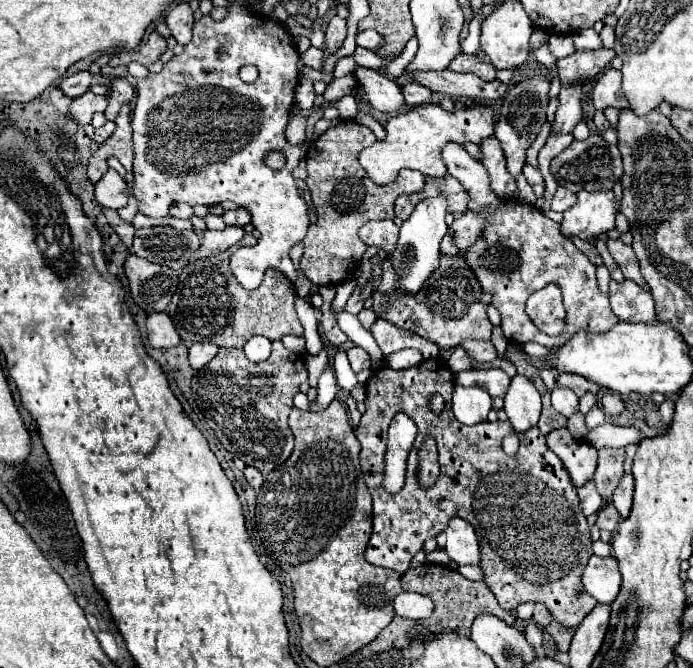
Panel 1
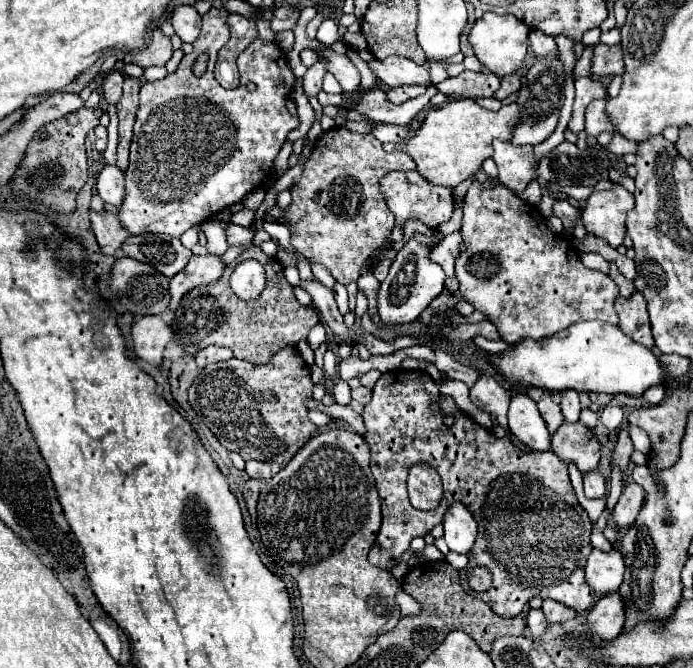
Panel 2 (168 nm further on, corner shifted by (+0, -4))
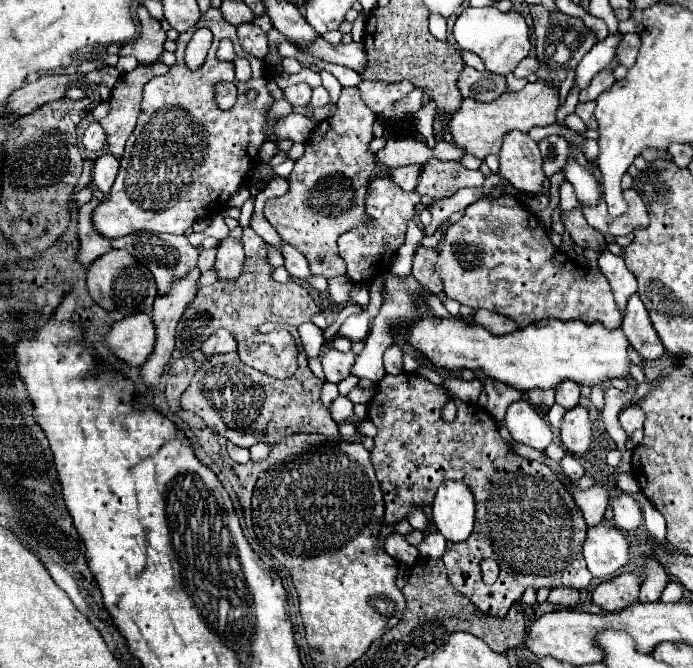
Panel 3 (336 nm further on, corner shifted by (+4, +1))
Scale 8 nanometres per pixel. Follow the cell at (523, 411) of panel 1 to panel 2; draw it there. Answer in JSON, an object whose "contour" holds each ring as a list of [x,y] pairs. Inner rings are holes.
{"contour":[[[517,393],[511,399],[509,431],[531,451],[551,449],[551,433],[547,431],[547,425],[537,411],[537,403],[525,393]]]}

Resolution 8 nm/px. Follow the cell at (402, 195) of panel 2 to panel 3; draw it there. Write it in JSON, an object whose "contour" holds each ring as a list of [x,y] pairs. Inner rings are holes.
{"contour":[[[375,176],[371,180],[367,196],[367,214],[375,220],[375,228],[351,230],[339,238],[339,254],[347,262],[347,276],[353,282],[369,282],[389,270],[391,258],[405,240],[405,228],[413,220],[417,204],[421,204],[421,196],[415,190],[405,192],[389,176]]]}

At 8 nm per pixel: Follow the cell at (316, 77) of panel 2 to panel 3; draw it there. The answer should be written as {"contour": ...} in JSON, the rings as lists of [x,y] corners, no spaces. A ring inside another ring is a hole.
{"contour":[[[307,82],[293,84],[293,86],[285,88],[283,92],[285,92],[285,98],[287,98],[293,106],[305,106],[305,104],[309,104],[309,100],[311,100],[311,86],[309,86]]]}

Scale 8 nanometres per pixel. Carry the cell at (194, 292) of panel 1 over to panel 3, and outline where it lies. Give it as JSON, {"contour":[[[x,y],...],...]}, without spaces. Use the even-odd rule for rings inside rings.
{"contour":[[[245,228],[241,238],[245,247],[245,264],[241,274],[235,280],[217,280],[211,286],[205,286],[197,292],[197,298],[187,306],[183,318],[177,324],[177,350],[199,350],[201,344],[219,328],[229,330],[239,340],[239,356],[251,368],[265,372],[273,378],[287,378],[293,376],[297,368],[297,352],[279,352],[271,354],[271,340],[257,332],[257,328],[265,322],[281,322],[301,326],[311,322],[313,316],[321,314],[323,308],[317,306],[313,296],[307,292],[305,286],[297,282],[279,284],[273,280],[273,266],[267,260],[268,245],[252,228]],[[249,240],[249,242],[247,242]],[[251,244],[251,246],[249,246]],[[239,304],[243,308],[239,308]]]}

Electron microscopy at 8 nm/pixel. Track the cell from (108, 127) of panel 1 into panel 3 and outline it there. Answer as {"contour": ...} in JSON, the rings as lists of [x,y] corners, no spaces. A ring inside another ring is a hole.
{"contour":[[[91,122],[89,124],[89,128],[85,130],[85,134],[83,134],[83,146],[87,148],[87,150],[93,150],[93,152],[99,152],[99,150],[103,150],[103,146],[105,146],[105,130],[103,128],[99,128],[101,124],[97,124],[97,122]]]}

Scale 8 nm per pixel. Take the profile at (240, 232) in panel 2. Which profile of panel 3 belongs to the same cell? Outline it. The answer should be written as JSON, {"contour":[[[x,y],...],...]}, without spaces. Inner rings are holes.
{"contour":[[[223,238],[217,246],[217,260],[215,260],[215,270],[221,280],[231,280],[239,276],[241,266],[243,266],[245,254],[243,254],[243,244],[237,238]]]}

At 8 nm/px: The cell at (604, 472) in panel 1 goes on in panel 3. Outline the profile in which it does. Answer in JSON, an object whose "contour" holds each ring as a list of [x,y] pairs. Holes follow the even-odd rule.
{"contour":[[[637,406],[627,408],[627,410],[619,416],[619,422],[621,422],[623,430],[625,430],[629,436],[631,436],[637,428],[643,428],[643,420],[645,420],[645,416],[643,416],[641,408],[637,408]]]}

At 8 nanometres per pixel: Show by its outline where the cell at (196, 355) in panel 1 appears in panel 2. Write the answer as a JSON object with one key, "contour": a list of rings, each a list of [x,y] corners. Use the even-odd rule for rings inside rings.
{"contour":[[[215,345],[213,347],[207,347],[207,349],[201,349],[199,353],[195,353],[195,361],[197,361],[199,367],[205,367],[209,363],[227,361],[231,357],[233,357],[231,349],[227,349],[227,347],[215,347]]]}

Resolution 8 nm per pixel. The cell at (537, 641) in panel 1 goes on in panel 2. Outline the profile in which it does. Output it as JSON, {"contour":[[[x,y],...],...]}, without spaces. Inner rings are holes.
{"contour":[[[529,609],[527,613],[527,627],[533,635],[533,639],[539,639],[547,627],[547,621],[545,621],[545,615],[541,609]]]}

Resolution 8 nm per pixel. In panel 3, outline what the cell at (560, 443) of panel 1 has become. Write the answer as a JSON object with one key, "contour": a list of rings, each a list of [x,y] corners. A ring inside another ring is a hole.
{"contour":[[[577,406],[573,410],[567,410],[567,414],[561,420],[559,432],[561,432],[561,442],[565,450],[571,452],[573,456],[583,456],[591,450],[593,424],[585,408]]]}

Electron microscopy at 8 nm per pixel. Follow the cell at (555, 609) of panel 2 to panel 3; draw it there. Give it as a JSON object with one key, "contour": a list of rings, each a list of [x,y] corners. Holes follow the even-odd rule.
{"contour":[[[555,588],[551,590],[547,602],[561,606],[561,608],[575,608],[579,602],[579,592],[575,592],[573,588],[559,588],[559,590]]]}

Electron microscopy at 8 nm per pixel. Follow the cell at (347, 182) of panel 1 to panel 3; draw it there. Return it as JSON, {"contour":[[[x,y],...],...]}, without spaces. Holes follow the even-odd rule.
{"contour":[[[343,88],[337,102],[337,114],[319,122],[305,142],[305,154],[295,162],[287,178],[289,192],[265,202],[265,218],[287,244],[303,252],[315,276],[343,276],[345,264],[337,252],[337,238],[353,228],[373,224],[365,212],[367,186],[377,168],[375,152],[369,150],[373,122],[375,114],[363,104],[359,88]]]}

